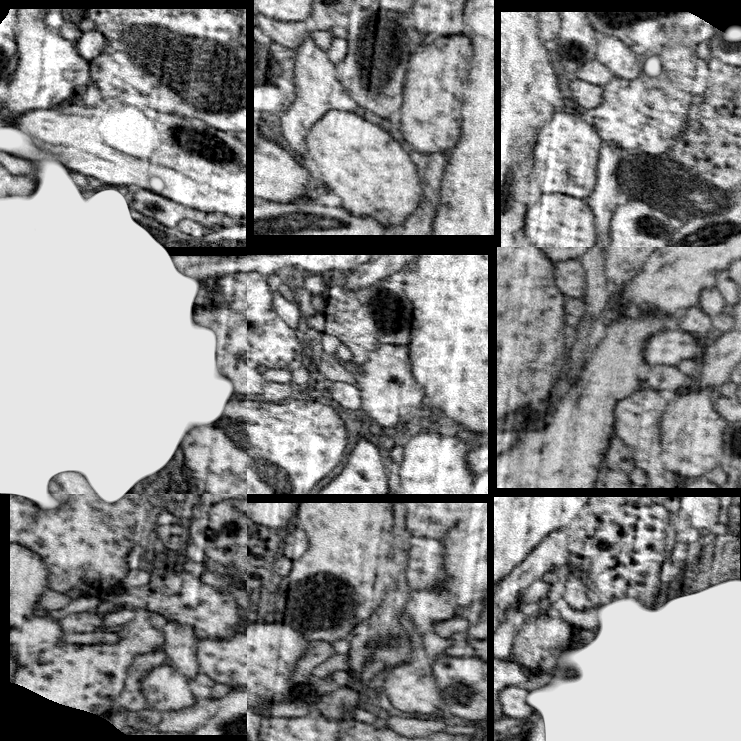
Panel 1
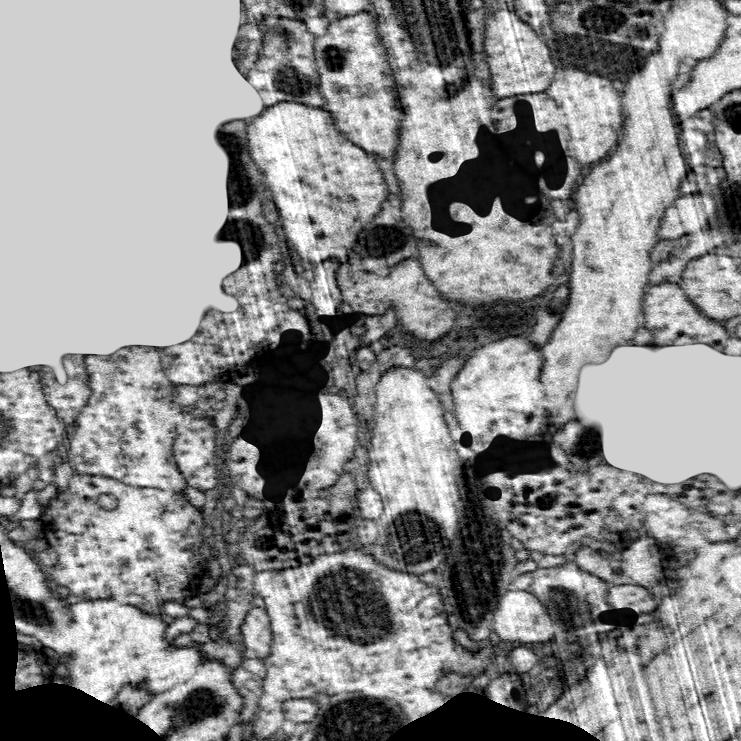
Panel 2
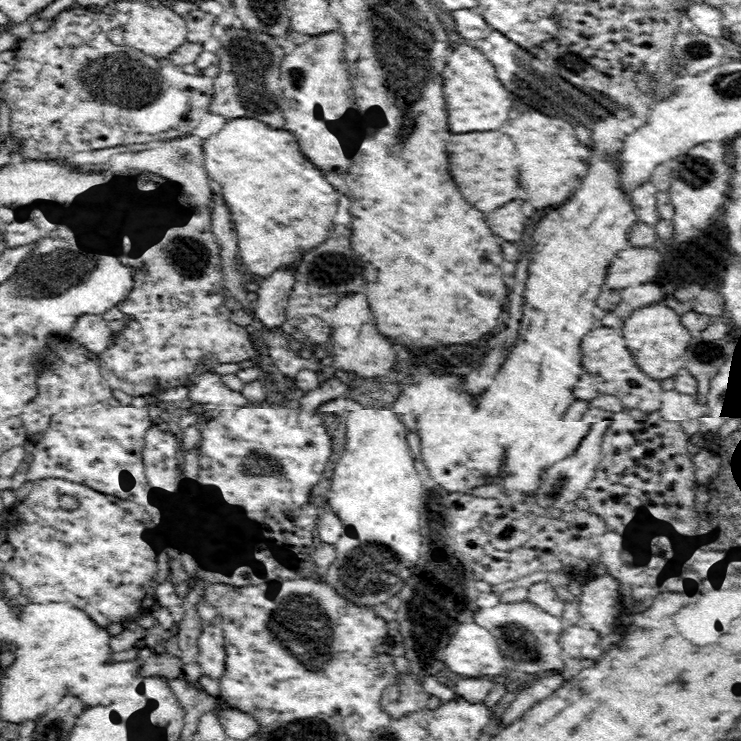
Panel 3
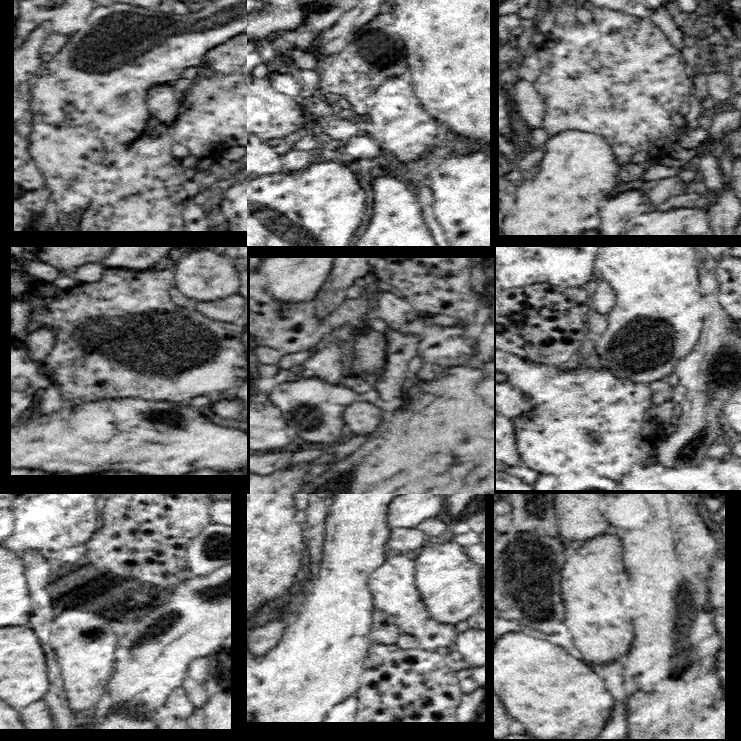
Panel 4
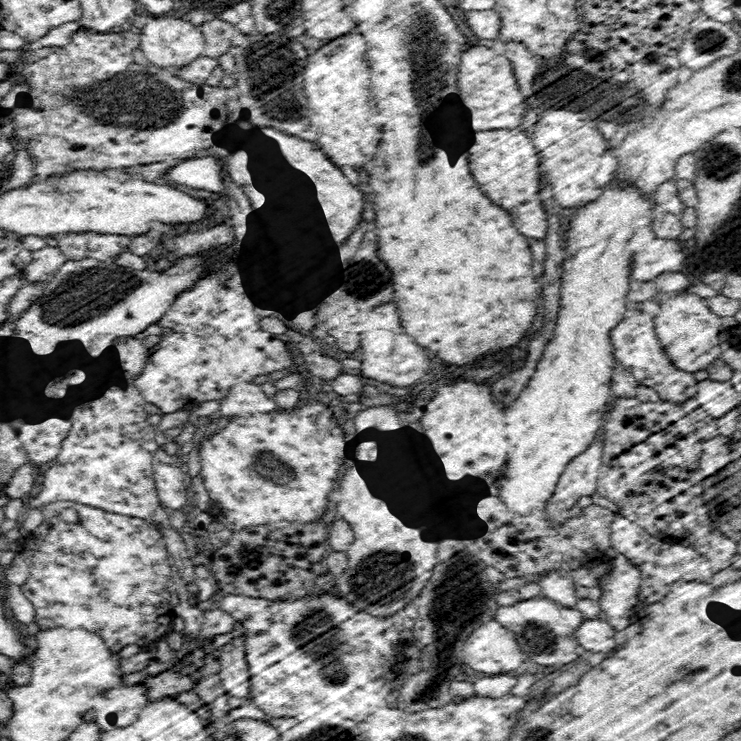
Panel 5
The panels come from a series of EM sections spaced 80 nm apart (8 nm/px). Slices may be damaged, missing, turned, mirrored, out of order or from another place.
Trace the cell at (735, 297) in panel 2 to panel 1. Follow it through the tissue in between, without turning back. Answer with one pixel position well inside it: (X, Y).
(693, 435)

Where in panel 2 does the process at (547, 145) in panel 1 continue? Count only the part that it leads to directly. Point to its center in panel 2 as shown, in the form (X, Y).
(519, 63)

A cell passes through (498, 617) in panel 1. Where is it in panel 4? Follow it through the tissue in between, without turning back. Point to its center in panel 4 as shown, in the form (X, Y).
(351, 263)

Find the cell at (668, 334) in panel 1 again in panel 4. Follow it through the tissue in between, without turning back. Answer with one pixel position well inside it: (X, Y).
(407, 509)

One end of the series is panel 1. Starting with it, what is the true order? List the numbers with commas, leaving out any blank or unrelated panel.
1, 4, 5, 3, 2

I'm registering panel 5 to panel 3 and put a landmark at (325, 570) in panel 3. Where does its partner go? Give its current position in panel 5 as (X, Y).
(346, 580)

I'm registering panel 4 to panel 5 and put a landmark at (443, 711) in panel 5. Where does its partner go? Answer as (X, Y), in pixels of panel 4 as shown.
(710, 477)

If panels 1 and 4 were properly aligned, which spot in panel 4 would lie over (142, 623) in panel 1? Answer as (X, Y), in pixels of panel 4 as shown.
(704, 175)

